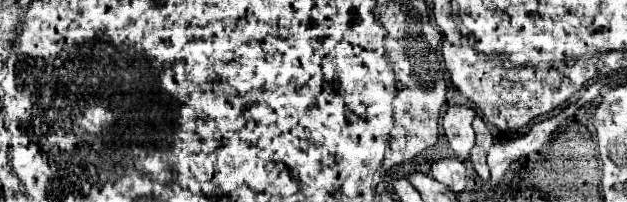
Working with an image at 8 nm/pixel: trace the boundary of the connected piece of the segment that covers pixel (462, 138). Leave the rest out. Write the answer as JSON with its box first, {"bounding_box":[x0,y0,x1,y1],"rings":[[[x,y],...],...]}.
{"bounding_box":[442,105,476,161],"rings":[[[452,105],[446,109],[446,113],[442,117],[446,139],[448,139],[450,147],[454,149],[456,157],[462,161],[468,159],[468,153],[474,145],[474,131],[472,131],[474,115],[476,115],[476,111],[472,107]]]}

